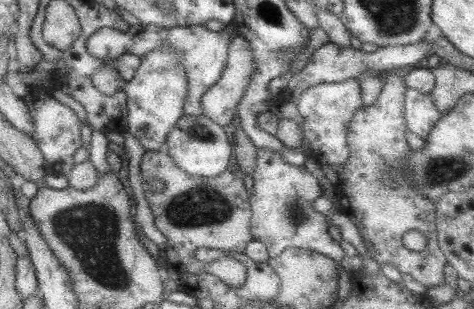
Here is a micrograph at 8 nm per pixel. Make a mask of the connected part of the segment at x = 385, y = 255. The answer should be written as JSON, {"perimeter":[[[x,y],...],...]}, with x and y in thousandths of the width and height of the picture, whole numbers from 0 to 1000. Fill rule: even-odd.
{"perimeter":[[[823,230],[804,239],[808,275],[795,320],[785,340],[764,343],[753,356],[734,405],[730,453],[736,508],[726,537],[726,583],[713,589],[711,634],[717,654],[719,683],[743,699],[759,764],[772,793],[778,828],[797,858],[819,854],[835,867],[846,890],[865,893],[878,916],[890,919],[899,935],[935,916],[935,867],[943,838],[922,793],[922,751],[918,741],[918,660],[899,644],[878,605],[865,599],[865,579],[852,537],[857,537],[857,498],[867,485],[852,450],[859,414],[852,388],[852,294],[857,278],[850,252],[852,230]],[[878,744],[897,773],[899,799],[888,812],[861,809],[848,790],[852,751]]]}

